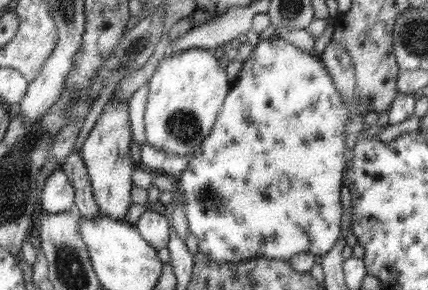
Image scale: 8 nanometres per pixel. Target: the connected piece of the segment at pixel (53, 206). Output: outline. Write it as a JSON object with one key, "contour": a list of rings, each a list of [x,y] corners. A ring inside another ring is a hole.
{"contour":[[[61,168],[47,178],[40,199],[40,206],[47,213],[64,213],[75,209],[75,190]]]}

